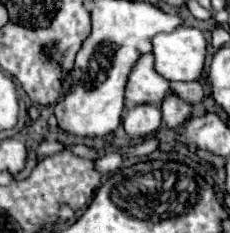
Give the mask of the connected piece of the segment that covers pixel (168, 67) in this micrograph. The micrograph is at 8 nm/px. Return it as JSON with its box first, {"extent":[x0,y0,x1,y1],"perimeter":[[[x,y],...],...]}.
{"extent":[152,25,206,81],"perimeter":[[[180,25],[172,33],[158,33],[152,39],[152,53],[154,53],[154,69],[166,81],[196,81],[202,75],[206,59],[206,41],[202,31]]]}

